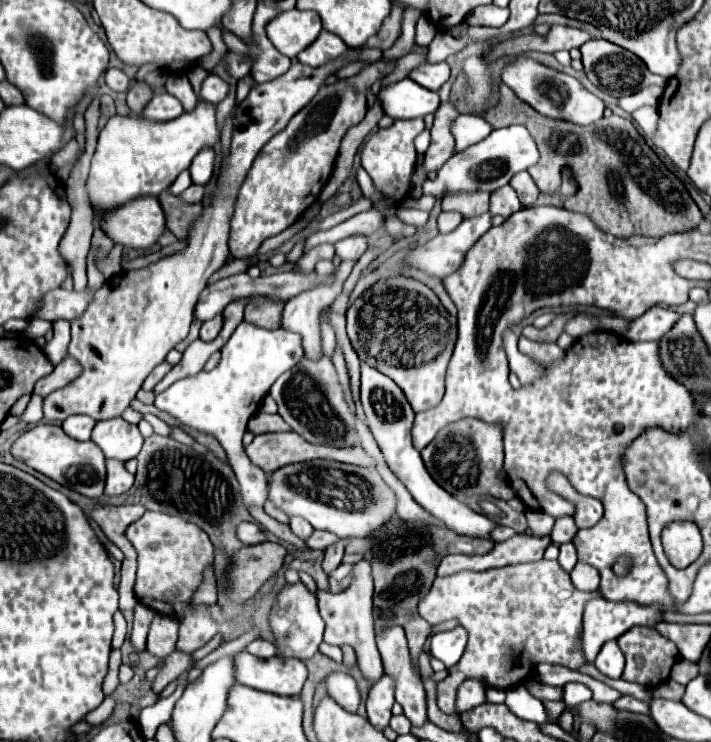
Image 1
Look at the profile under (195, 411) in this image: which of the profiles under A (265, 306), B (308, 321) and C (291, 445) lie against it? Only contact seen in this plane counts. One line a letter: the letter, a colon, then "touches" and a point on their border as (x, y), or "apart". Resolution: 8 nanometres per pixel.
A: touches (260, 326)
B: touches (299, 336)
C: touches (253, 463)

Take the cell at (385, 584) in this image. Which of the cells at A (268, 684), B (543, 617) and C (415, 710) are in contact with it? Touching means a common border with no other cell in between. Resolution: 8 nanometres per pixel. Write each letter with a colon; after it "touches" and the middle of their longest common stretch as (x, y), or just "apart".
A: apart
B: touches (422, 599)
C: touches (406, 641)

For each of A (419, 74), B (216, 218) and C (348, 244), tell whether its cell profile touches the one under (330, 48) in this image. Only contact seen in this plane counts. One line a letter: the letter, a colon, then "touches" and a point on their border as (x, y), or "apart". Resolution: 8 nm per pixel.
A: apart
B: touches (325, 63)
C: apart

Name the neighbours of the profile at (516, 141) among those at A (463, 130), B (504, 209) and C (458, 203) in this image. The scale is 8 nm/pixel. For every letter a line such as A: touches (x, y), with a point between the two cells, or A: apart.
A: touches (473, 143)
B: touches (499, 187)
C: touches (465, 190)

